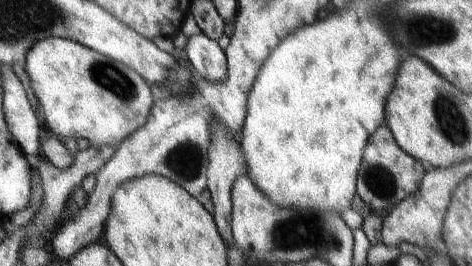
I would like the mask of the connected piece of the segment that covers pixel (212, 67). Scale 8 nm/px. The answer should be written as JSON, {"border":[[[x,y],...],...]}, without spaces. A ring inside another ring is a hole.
{"border":[[[201,32],[187,38],[184,52],[188,62],[192,63],[201,77],[210,81],[220,81],[225,78],[226,55],[217,41],[213,41]]]}

